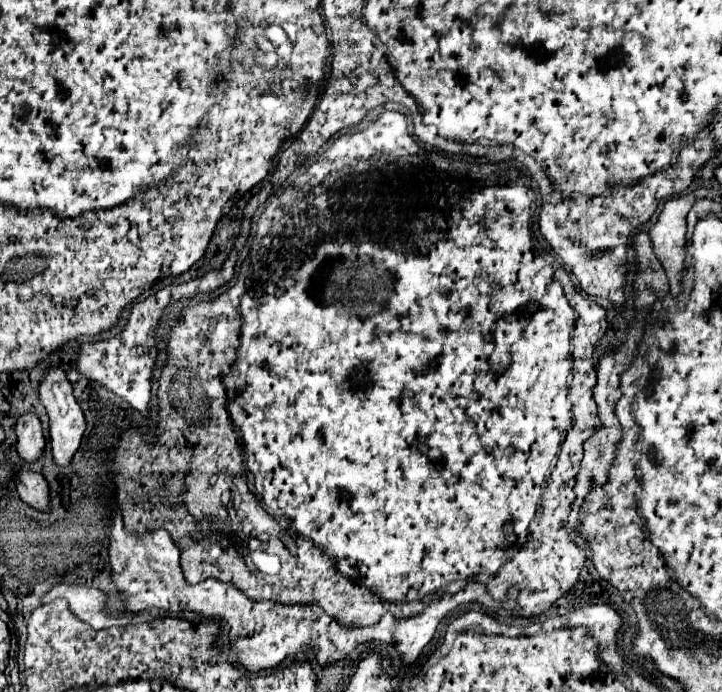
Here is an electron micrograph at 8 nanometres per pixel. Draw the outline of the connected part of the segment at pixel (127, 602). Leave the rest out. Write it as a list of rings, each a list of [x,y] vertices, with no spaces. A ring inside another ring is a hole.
[[[118,505],[110,507],[110,551],[108,573],[112,583],[124,595],[124,611],[140,613],[146,609],[162,609],[166,613],[196,613],[202,617],[218,617],[228,623],[230,651],[238,655],[238,663],[250,671],[266,671],[280,667],[286,657],[298,655],[298,651],[312,647],[320,665],[336,663],[344,659],[354,647],[370,639],[370,629],[342,629],[332,617],[328,617],[316,605],[278,605],[276,601],[252,601],[242,595],[232,583],[206,579],[198,585],[188,585],[180,569],[180,549],[170,539],[168,531],[148,531],[144,535],[132,535],[124,529]]]

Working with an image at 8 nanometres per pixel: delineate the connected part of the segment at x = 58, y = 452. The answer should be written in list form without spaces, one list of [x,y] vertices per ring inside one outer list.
[[[52,365],[44,373],[44,377],[40,379],[40,385],[38,385],[38,395],[40,395],[40,401],[46,407],[46,413],[48,413],[48,419],[50,419],[50,445],[52,445],[54,461],[58,465],[68,465],[72,455],[80,447],[82,433],[86,429],[86,421],[84,421],[80,405],[76,403],[76,399],[72,395],[72,385],[66,379],[66,373],[62,371],[62,367]]]

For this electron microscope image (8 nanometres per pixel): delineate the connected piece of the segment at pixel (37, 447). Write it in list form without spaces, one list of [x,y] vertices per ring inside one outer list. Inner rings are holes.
[[[28,411],[24,415],[18,417],[16,421],[16,437],[18,437],[18,445],[16,451],[24,461],[34,461],[42,455],[44,451],[44,435],[42,435],[42,425],[40,419],[36,417],[36,413]]]

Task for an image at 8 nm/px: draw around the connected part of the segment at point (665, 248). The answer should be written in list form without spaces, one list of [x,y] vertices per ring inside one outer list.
[[[694,193],[674,197],[664,203],[664,209],[650,229],[654,253],[660,259],[670,279],[670,291],[676,297],[680,293],[680,273],[684,269],[684,245],[686,245],[686,215],[692,207]]]

